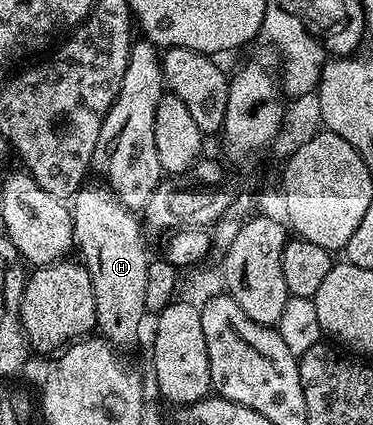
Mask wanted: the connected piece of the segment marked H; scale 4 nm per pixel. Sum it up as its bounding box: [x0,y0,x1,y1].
[70,185,149,349]

